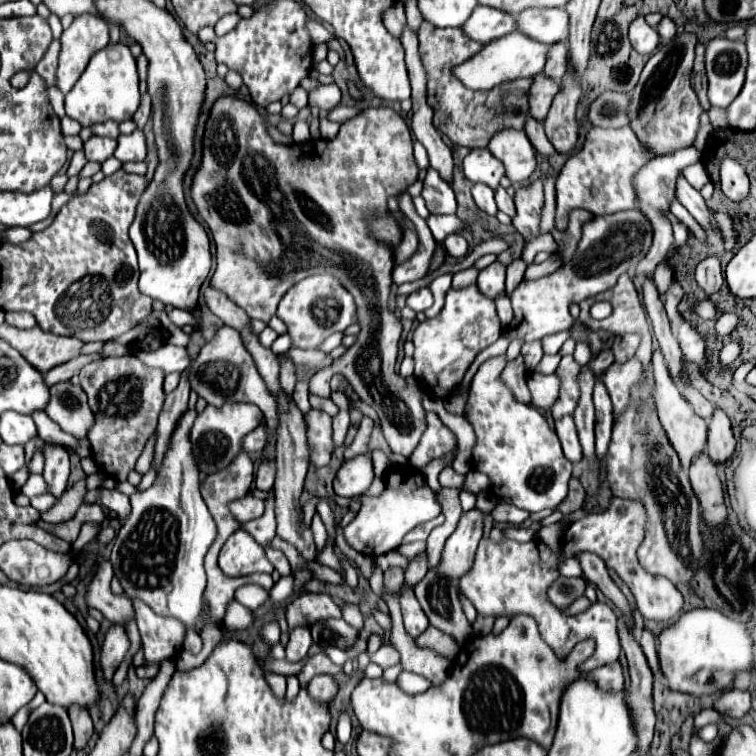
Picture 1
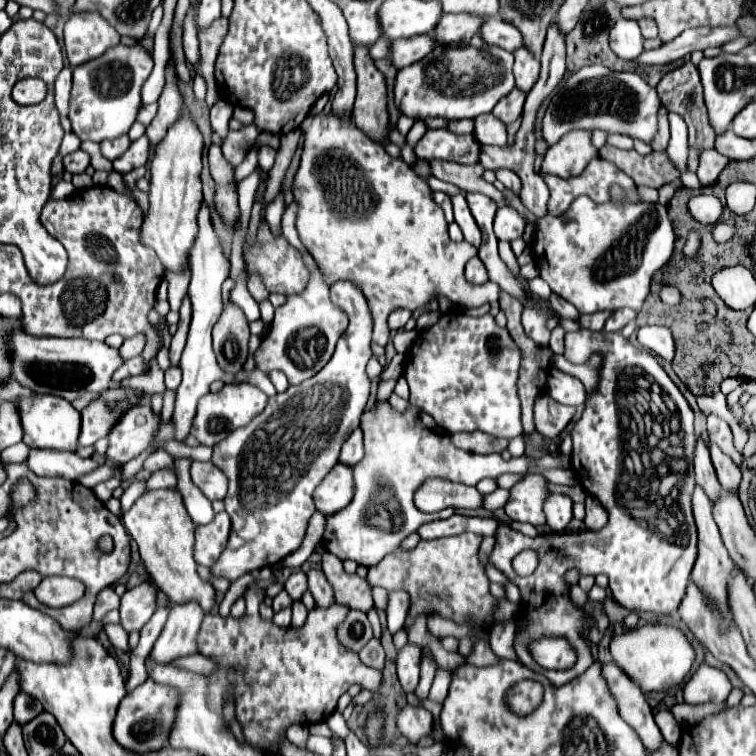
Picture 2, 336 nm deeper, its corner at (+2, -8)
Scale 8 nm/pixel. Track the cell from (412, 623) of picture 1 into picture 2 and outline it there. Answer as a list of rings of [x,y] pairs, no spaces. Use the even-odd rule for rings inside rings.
[[[406,643],[402,649],[398,649],[396,669],[398,669],[398,679],[400,679],[406,693],[414,691],[416,685],[418,685],[420,657],[422,657],[422,649],[418,645]]]

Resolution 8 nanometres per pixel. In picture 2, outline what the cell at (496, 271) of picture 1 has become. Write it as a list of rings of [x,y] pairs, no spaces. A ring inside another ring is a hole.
[[[478,257],[468,261],[468,265],[466,265],[466,279],[472,285],[482,285],[482,283],[486,283],[490,279],[488,271],[484,269],[484,263]]]

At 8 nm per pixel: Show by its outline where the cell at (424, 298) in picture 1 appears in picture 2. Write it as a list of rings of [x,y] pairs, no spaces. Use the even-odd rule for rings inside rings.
[[[400,307],[400,309],[396,309],[396,311],[390,313],[390,317],[388,317],[388,325],[390,325],[390,329],[402,329],[402,327],[408,323],[410,317],[412,317],[412,311]]]

